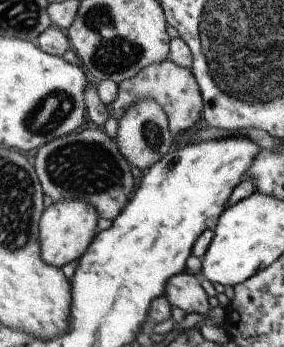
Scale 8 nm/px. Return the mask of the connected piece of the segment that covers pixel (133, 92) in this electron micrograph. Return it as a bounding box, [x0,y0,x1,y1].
[106,59,204,140]

